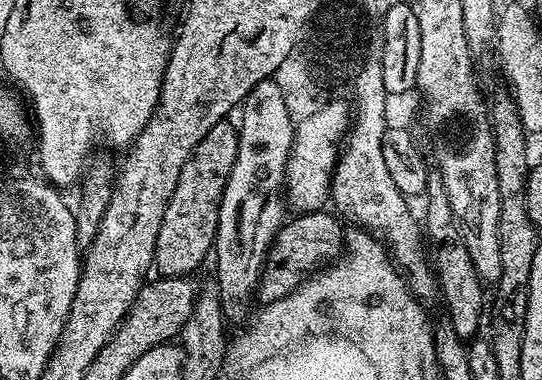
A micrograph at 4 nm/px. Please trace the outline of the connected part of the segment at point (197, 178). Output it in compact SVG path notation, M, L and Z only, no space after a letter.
M229 122L211 126L211 130L207 130L207 138L193 148L188 162L183 166L183 174L179 174L175 194L171 194L159 226L153 262L160 275L189 276L205 259L210 259L217 233L217 211L227 178L235 166L236 153L237 128Z

